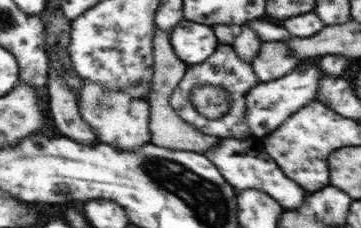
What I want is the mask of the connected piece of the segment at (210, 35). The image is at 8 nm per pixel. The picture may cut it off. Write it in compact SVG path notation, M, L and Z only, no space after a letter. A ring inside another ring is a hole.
M181 19L170 32L175 54L189 65L205 62L215 52L219 42L212 27Z

